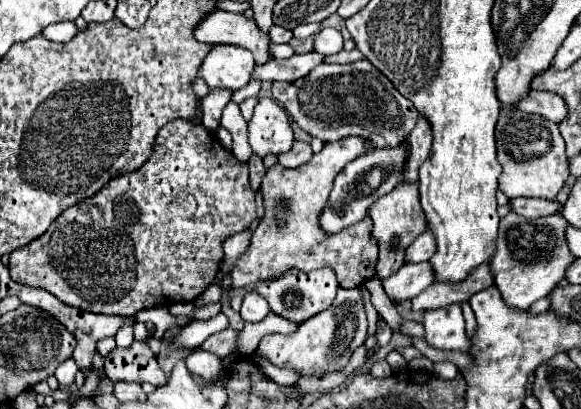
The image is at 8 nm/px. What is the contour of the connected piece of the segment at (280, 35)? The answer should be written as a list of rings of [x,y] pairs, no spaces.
[[[272,26],[272,30],[268,32],[270,34],[270,40],[274,44],[280,44],[280,42],[290,42],[294,38],[291,30],[286,30],[286,28],[280,28],[280,26]]]

